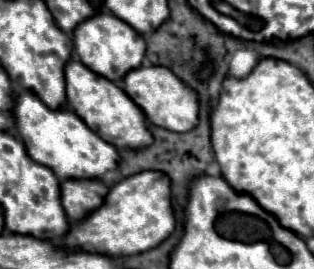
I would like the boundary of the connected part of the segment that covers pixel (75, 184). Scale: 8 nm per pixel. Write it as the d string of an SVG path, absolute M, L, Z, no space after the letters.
M72 178L60 184L62 206L70 222L80 222L90 210L96 210L104 196L108 194L108 186L94 178Z

